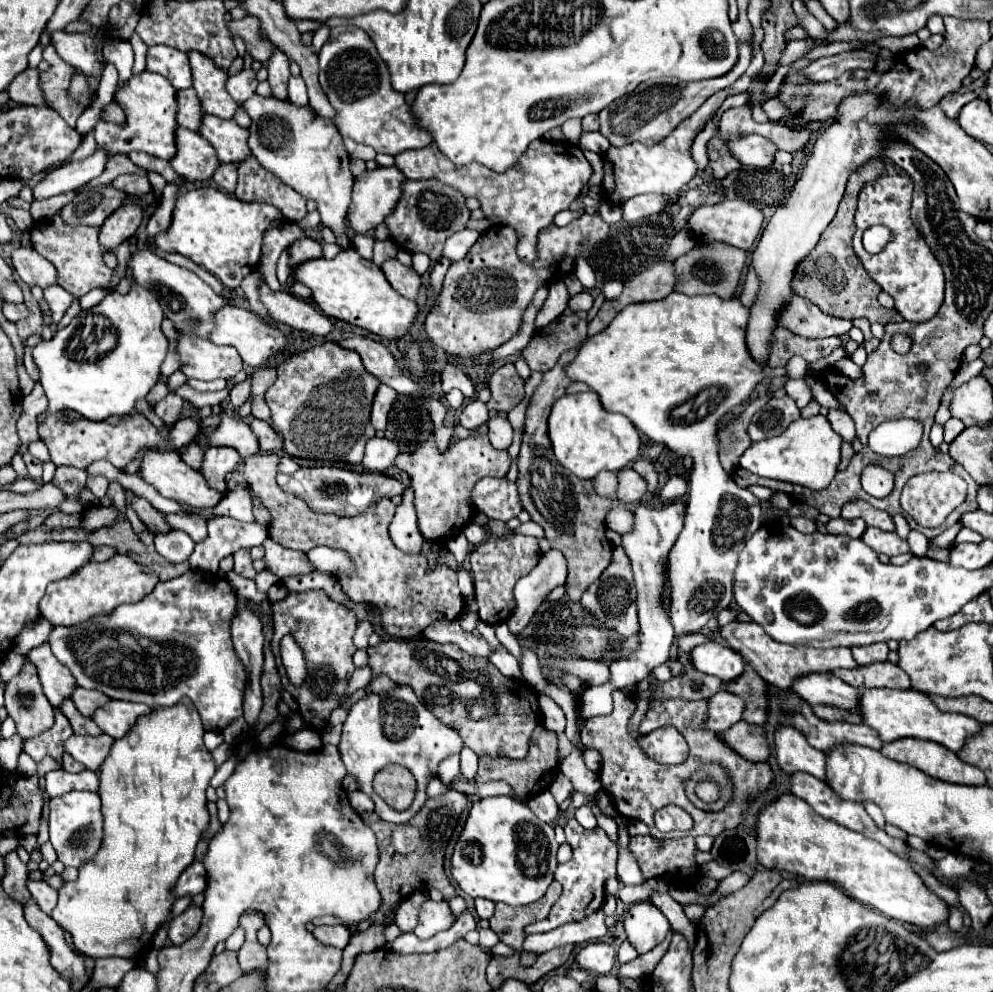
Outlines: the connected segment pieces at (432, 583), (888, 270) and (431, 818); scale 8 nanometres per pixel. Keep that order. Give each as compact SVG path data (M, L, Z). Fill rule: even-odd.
M258 452L244 460L244 478L250 490L260 498L260 502L268 508L272 516L272 522L268 526L268 536L274 542L304 552L324 544L354 554L354 560L358 564L358 576L354 580L340 580L340 584L352 600L370 602L380 608L382 626L390 636L412 638L436 620L446 622L460 616L460 612L464 610L464 600L458 590L454 570L442 564L442 568L434 568L428 574L426 554L406 556L392 544L388 536L388 526L394 516L394 504L390 498L378 500L364 514L352 518L336 514L320 514L310 510L304 500L286 494L278 488L276 484L278 464L280 464L280 454L276 452Z
M884 174L876 182L868 184L866 190L858 196L856 208L856 234L854 234L854 252L868 270L870 278L886 290L894 302L896 310L908 322L926 322L930 320L944 300L944 272L932 250L918 234L912 218L910 218L910 202L912 202L914 184L908 176L888 176ZM874 224L882 224L890 230L890 242L878 254L870 254L862 246L862 232Z
M446 792L442 796L428 798L424 808L414 816L414 820L410 820L410 824L416 826L422 834L422 846L414 854L406 854L406 856L388 850L390 836L392 836L392 824L380 820L374 812L368 812L368 814L362 816L362 820L374 830L374 834L378 836L378 842L380 842L380 860L378 860L374 876L376 876L376 886L382 894L382 904L380 904L378 912L374 912L368 920L362 920L356 926L350 926L352 932L364 932L370 926L376 926L380 922L392 924L398 904L404 898L408 898L412 892L438 890L438 892L442 892L446 902L456 896L456 890L454 890L454 886L450 884L450 880L446 878L446 872L444 872L444 854L446 854L446 844L450 842L454 828L458 824L458 818L462 816L466 806L468 806L468 796L462 794L462 792Z

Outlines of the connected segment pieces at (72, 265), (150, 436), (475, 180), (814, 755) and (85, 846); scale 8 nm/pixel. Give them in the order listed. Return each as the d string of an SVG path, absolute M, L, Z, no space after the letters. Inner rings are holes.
M56 214L48 222L34 224L32 228L32 246L40 256L50 260L58 270L58 284L72 292L76 298L84 296L92 288L106 288L114 276L114 270L110 270L102 260L102 248L98 244L98 228L86 228L86 226L66 226L60 216Z
M54 412L44 420L38 432L42 442L50 450L50 460L56 466L74 466L74 468L86 468L96 460L108 460L116 468L124 468L140 448L144 446L158 448L170 444L170 438L162 436L158 428L144 416L132 416L116 426L110 426L108 422L90 422L86 418L78 422L64 422L62 414Z
M544 138L530 144L530 148L522 154L522 160L502 174L482 164L470 164L466 168L456 166L442 156L434 142L426 148L398 154L396 166L408 180L440 180L464 196L478 198L480 210L486 218L496 218L502 226L514 228L518 236L516 252L526 264L538 260L538 232L550 226L558 212L568 210L592 176L592 166L578 146L572 146L570 142L548 142Z
M776 726L774 732L776 760L784 772L808 772L824 780L824 752L810 748L802 732L792 726Z
M68 792L66 796L52 798L50 802L50 842L64 866L80 868L92 860L100 850L104 836L102 802L96 792Z

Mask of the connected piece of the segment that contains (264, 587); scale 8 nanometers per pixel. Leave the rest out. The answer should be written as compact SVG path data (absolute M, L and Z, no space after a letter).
M267 570L258 572L255 578L255 583L258 590L267 593L268 590L278 582L278 577L270 574Z

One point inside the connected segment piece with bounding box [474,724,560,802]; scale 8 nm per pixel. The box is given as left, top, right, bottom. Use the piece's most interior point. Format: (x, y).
(524, 778)

